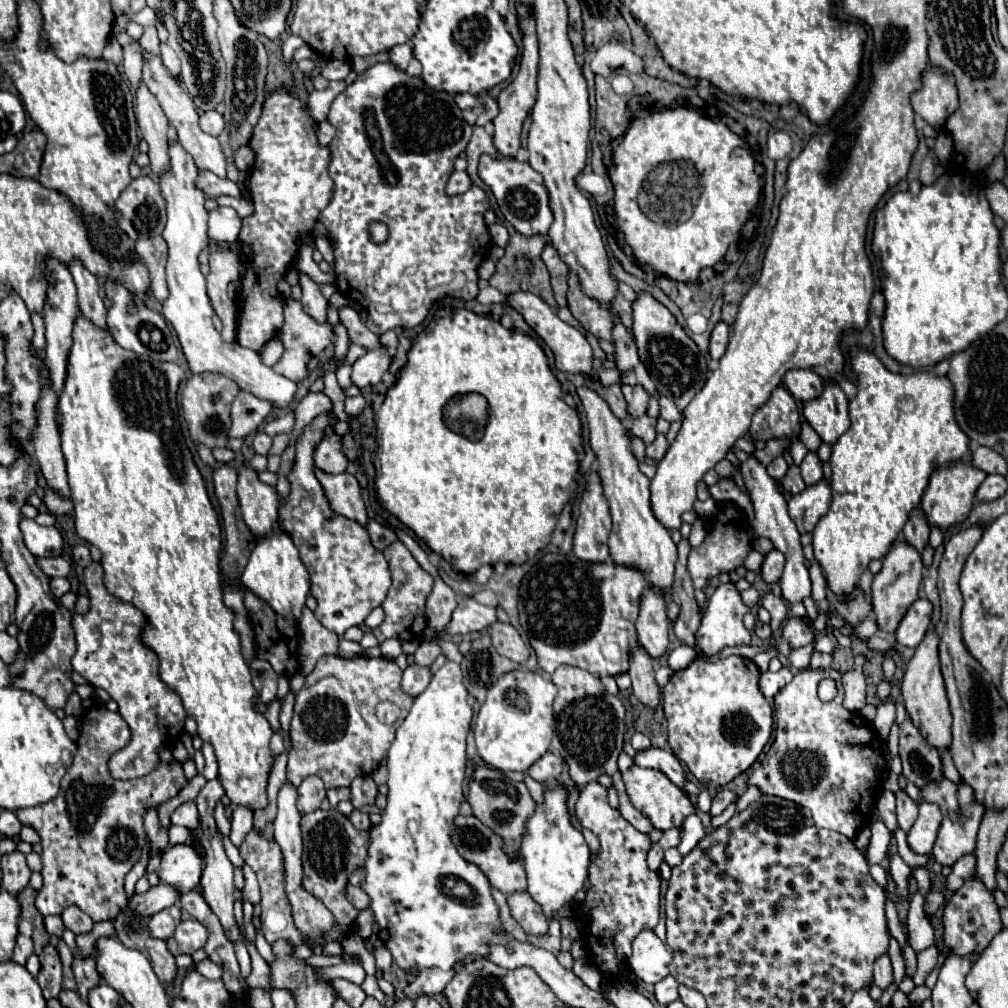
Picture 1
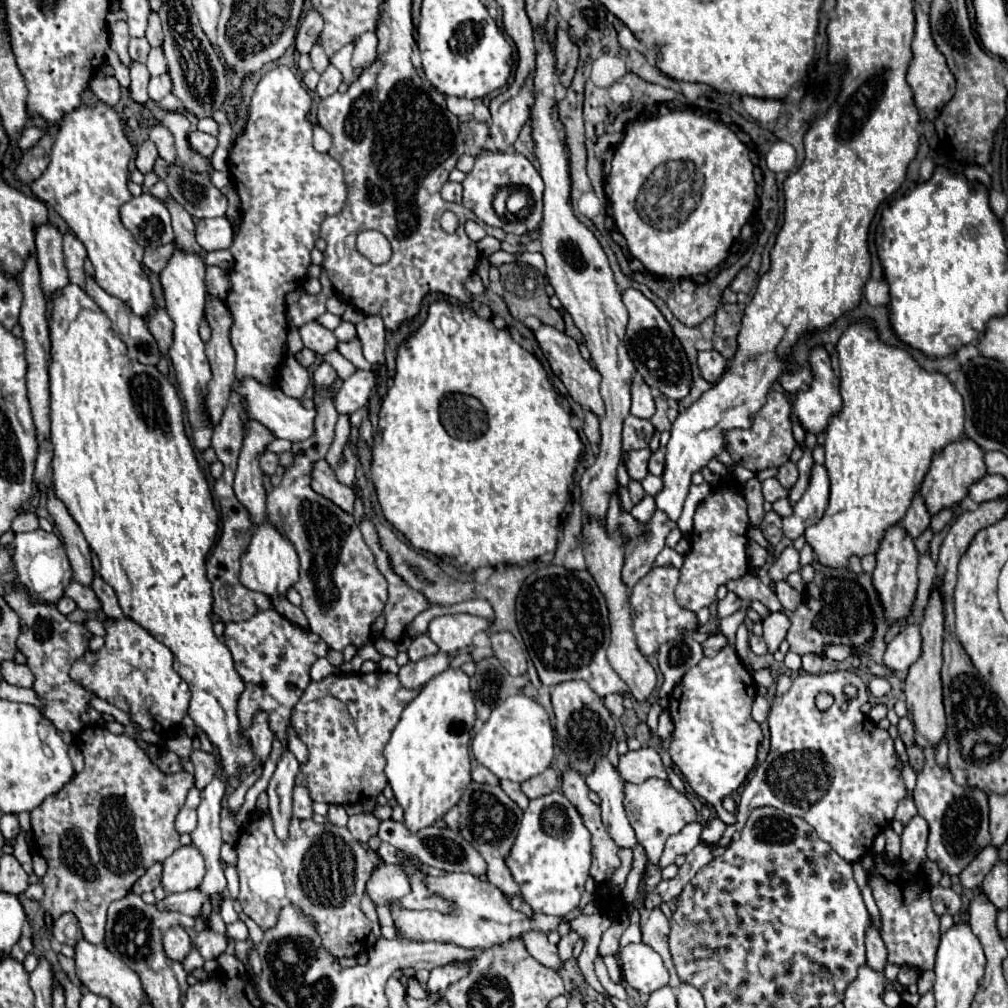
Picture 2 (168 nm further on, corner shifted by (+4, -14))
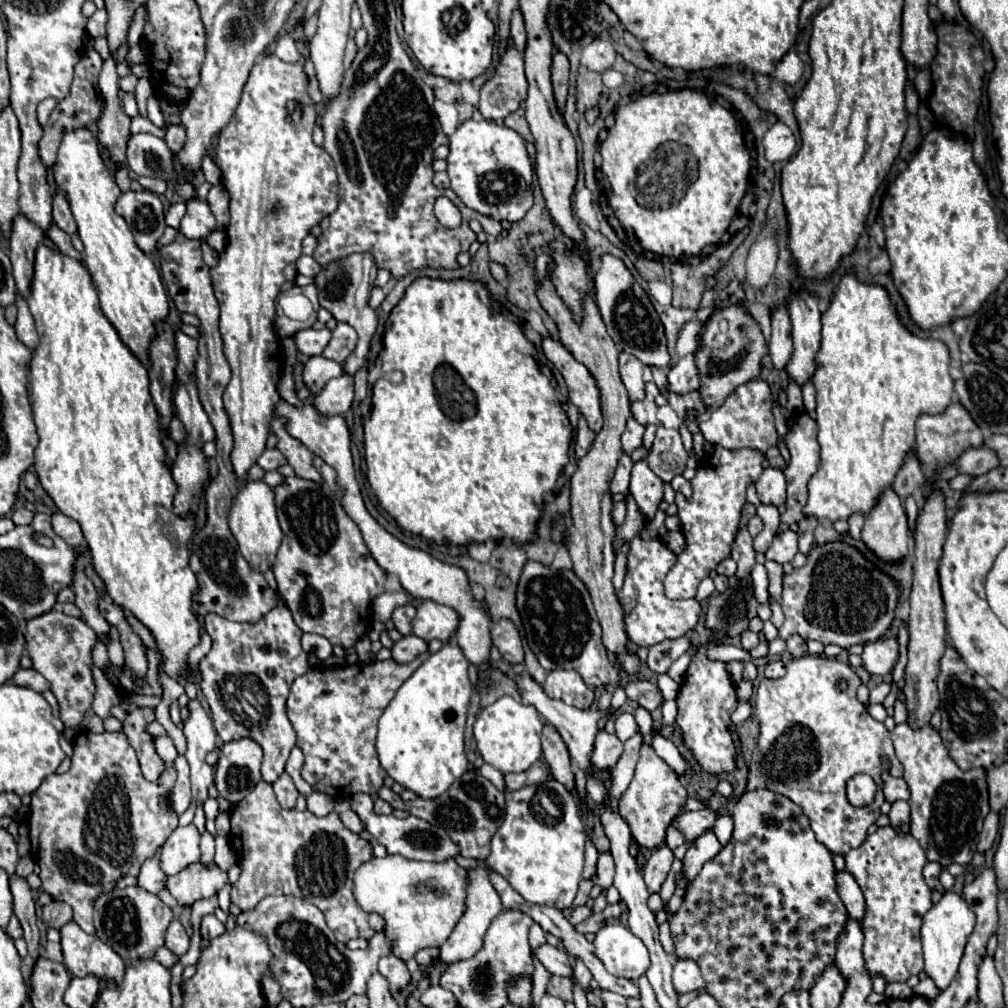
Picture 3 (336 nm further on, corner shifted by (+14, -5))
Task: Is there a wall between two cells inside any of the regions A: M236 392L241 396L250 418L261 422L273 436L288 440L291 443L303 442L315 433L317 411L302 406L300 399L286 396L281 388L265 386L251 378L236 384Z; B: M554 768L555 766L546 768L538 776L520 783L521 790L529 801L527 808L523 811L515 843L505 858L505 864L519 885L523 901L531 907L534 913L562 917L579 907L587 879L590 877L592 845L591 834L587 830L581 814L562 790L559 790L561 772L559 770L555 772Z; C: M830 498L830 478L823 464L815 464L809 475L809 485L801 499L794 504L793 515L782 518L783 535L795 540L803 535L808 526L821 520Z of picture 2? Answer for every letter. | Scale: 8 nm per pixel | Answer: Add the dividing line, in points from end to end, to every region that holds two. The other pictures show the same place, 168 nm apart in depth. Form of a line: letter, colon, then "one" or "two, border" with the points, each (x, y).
A: one
B: two, border (558, 790), (553, 790), (529, 800)
C: one

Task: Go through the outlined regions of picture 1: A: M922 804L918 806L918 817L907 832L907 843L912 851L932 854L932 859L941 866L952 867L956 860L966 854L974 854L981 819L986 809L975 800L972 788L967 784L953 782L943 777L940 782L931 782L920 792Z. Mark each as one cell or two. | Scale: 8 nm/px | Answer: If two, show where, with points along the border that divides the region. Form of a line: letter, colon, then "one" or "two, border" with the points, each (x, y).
A: two, border (923, 801), (932, 801), (942, 814), (942, 820), (932, 843), (932, 853)

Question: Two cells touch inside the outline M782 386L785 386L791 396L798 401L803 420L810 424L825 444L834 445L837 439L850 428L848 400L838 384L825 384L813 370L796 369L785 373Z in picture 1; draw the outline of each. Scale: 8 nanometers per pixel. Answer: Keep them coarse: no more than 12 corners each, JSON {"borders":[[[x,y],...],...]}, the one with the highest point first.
{"borders":[[[813,370],[785,373],[782,386],[799,405],[816,400],[824,381]],[[838,384],[802,403],[801,416],[832,446],[850,428]]]}

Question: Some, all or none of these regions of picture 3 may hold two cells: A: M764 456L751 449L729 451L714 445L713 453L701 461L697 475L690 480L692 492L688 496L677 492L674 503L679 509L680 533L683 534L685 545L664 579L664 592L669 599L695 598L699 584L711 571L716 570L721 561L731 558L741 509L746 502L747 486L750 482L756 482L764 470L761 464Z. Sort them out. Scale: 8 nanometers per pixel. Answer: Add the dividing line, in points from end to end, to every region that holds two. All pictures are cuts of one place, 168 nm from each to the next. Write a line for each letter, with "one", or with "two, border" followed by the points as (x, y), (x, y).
A: one

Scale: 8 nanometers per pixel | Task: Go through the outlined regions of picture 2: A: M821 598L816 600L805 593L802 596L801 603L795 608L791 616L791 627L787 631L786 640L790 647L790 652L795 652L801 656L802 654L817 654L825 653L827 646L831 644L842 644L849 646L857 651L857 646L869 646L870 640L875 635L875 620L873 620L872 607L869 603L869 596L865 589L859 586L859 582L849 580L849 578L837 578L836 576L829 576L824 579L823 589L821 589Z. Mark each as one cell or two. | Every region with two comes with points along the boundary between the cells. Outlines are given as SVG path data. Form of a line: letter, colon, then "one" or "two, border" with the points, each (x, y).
A: one

